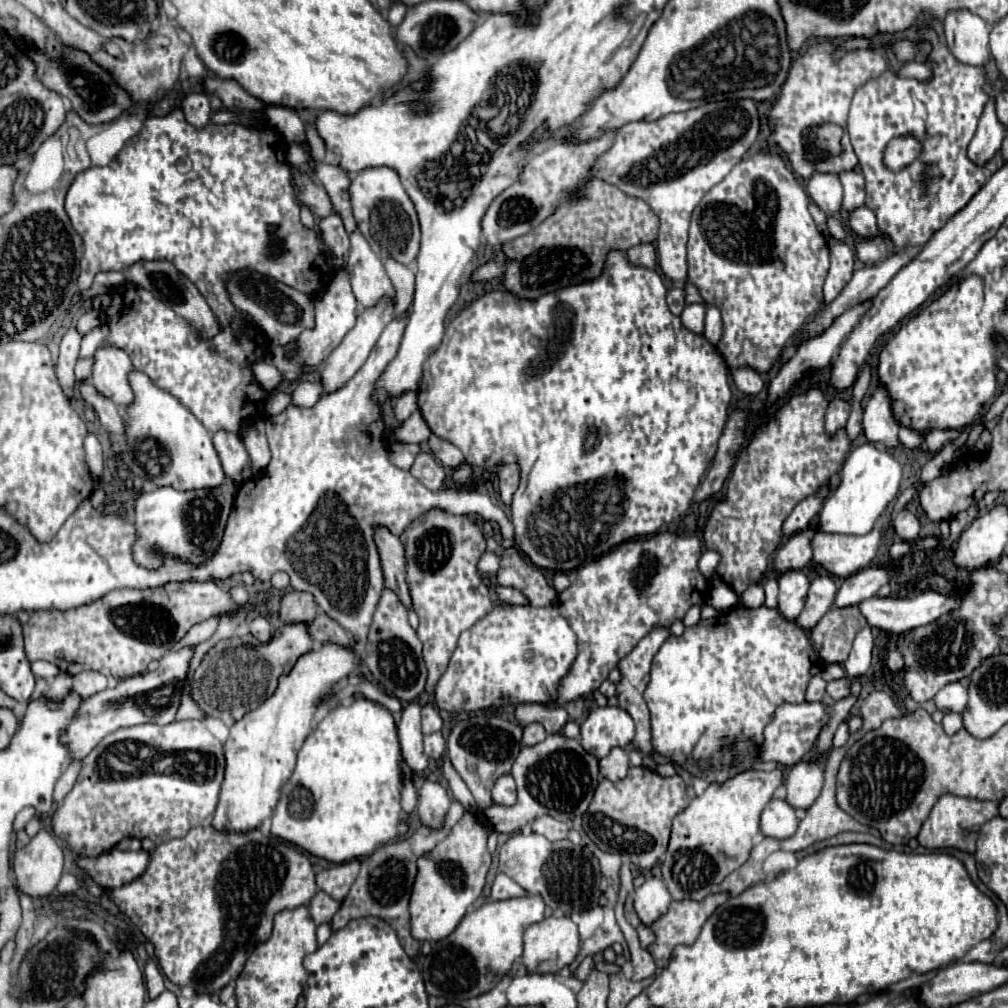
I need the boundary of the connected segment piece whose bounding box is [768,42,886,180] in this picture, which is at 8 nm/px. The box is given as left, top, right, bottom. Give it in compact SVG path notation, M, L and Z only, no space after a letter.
M820 42L820 44L810 46L800 58L796 58L782 86L778 102L768 114L768 122L774 122L774 128L768 136L768 144L784 152L790 158L792 170L804 180L810 180L814 174L842 174L858 166L858 158L848 140L846 127L843 127L840 156L832 156L824 152L822 148L818 148L816 140L812 138L812 128L826 122L846 122L854 92L862 84L866 84L870 78L878 78L886 70L884 58L874 50L848 52L840 60L840 64L832 60L832 50L834 50L834 44Z

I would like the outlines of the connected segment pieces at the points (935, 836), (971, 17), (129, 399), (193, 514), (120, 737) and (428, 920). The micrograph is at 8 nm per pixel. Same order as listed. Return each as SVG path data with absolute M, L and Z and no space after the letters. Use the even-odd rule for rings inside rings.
M944 794L934 804L930 816L922 824L920 834L918 834L918 842L920 842L920 846L930 848L930 850L956 848L956 850L974 854L976 836L978 836L980 826L984 822L988 822L990 818L994 818L996 814L998 814L996 802L978 802L978 800L972 800L972 798L960 798L960 796L954 796L954 794Z
M966 10L948 12L944 20L944 34L948 50L956 60L970 66L986 66L990 62L990 28L980 16Z
M108 346L108 348L98 348L94 360L96 362L90 382L100 394L114 400L118 408L122 406L126 410L134 402L134 392L128 382L128 376L134 370L130 358L126 356L126 352Z
M232 480L212 490L188 490L178 492L174 488L156 488L152 492L142 492L136 500L136 540L132 544L134 562L146 570L156 570L166 558L188 562L192 566L206 564L218 550L226 520L234 504L236 486Z
M174 720L172 724L168 724L168 726L158 726L158 724L142 724L142 726L132 726L132 728L120 728L118 732L112 732L112 734L108 734L84 760L82 760L82 768L80 768L80 774L78 774L78 780L76 780L76 784L74 784L74 788L66 794L66 798L64 798L64 802L56 808L56 812L54 812L54 816L52 816L52 832L58 836L58 838L62 838L70 848L74 848L76 846L76 854L84 854L84 856L98 856L98 854L102 854L102 852L108 852L110 848L114 848L120 840L124 840L124 838L138 838L138 840L142 840L142 838L150 838L154 844L164 844L164 842L170 842L170 840L174 840L174 838L184 838L192 828L196 828L196 826L204 826L204 824L208 824L210 822L210 818L212 818L212 814L214 814L214 810L216 810L216 804L218 804L218 792L220 792L220 784L222 784L222 776L224 776L224 754L222 754L222 742L218 740L218 738L214 738L210 732L208 732L208 728L204 726L204 722L202 720ZM154 748L156 750L162 750L162 752L176 752L176 750L196 750L196 752L200 752L200 754L206 754L206 756L212 756L214 758L214 762L216 762L216 766L214 766L214 776L210 778L210 780L202 780L202 782L196 782L196 780L192 780L192 778L186 778L186 776L182 776L182 774L158 774L158 772L154 772ZM100 760L126 760L126 774L124 776L120 776L120 774L108 774L106 770L104 770L104 766L100 766Z
M464 814L454 824L450 834L436 844L432 852L418 860L418 876L412 888L410 914L412 914L412 936L420 942L436 942L450 936L466 912L474 906L484 890L486 874L490 868L490 852L486 848L488 830L476 818L476 814Z

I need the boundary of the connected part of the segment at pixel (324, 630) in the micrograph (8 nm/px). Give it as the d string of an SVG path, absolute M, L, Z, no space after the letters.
M318 614L308 624L308 632L312 636L312 646L314 648L322 646L324 642L338 642L338 644L344 644L344 646L348 646L352 642L352 634L326 614Z

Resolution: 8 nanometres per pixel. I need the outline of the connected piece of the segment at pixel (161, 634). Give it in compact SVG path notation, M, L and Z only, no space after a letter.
M212 580L208 582L168 582L158 588L120 588L106 596L70 610L36 610L30 620L22 626L24 650L28 662L46 660L56 664L66 674L78 674L84 670L96 670L104 676L114 676L118 680L142 674L150 660L162 658L194 624L216 616L234 612L234 600L222 592Z

